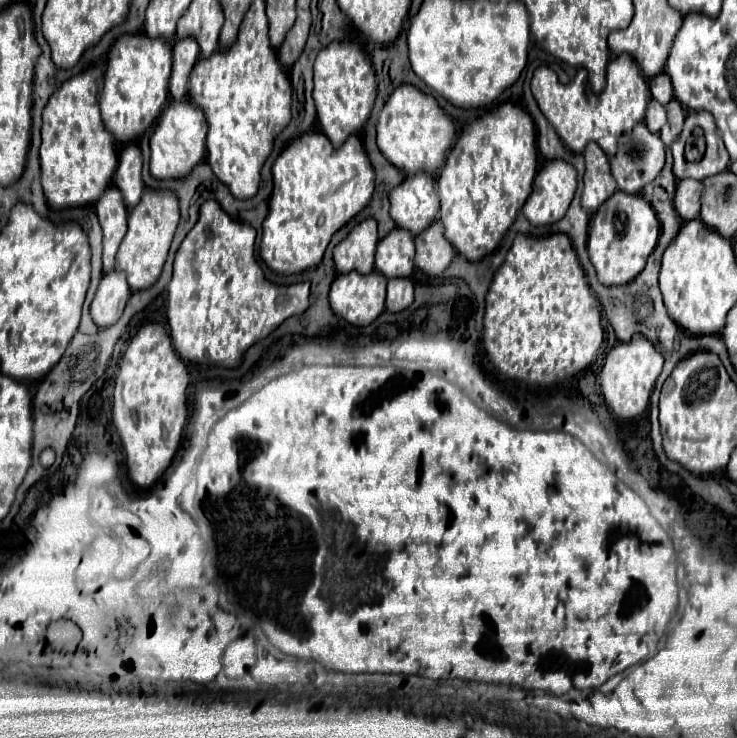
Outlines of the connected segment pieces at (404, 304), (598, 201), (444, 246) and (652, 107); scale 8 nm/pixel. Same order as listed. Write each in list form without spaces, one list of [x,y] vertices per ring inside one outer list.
[[[391,278],[387,286],[385,310],[391,314],[403,312],[413,304],[413,282],[409,278]]]
[[[589,142],[585,148],[583,184],[585,186],[581,194],[581,206],[591,214],[617,190],[615,178],[609,170],[609,158],[595,142]]]
[[[433,222],[427,230],[417,234],[415,246],[415,266],[427,276],[441,276],[455,256],[455,248],[447,242],[441,222]]]
[[[653,98],[649,100],[649,104],[647,104],[647,114],[645,114],[645,124],[647,124],[647,128],[651,130],[651,132],[659,132],[661,130],[661,126],[663,126],[663,122],[665,122],[665,106],[661,106],[659,102],[655,102]]]

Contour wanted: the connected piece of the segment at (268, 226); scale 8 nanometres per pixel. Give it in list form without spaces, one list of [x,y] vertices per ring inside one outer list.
[[[307,132],[293,140],[273,164],[273,196],[269,206],[269,216],[263,222],[261,238],[261,258],[273,270],[281,274],[299,274],[317,266],[323,260],[327,244],[333,234],[343,228],[355,214],[359,214],[371,200],[375,186],[375,172],[357,136],[347,138],[347,142],[335,150],[325,134]]]

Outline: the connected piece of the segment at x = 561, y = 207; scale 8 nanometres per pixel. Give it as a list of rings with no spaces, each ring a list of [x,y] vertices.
[[[551,160],[543,166],[543,170],[537,174],[535,182],[533,182],[533,192],[529,194],[525,206],[523,206],[523,214],[525,218],[533,224],[533,226],[545,226],[545,224],[555,224],[559,218],[563,218],[563,214],[567,212],[567,206],[571,204],[573,196],[577,190],[577,172],[571,164],[563,162],[563,160]]]

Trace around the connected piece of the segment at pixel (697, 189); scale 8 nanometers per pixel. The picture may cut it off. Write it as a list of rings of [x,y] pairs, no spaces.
[[[695,178],[679,180],[673,206],[675,206],[675,212],[681,216],[683,222],[691,222],[691,220],[699,218],[701,190],[703,190],[703,182],[701,180],[695,180]]]

